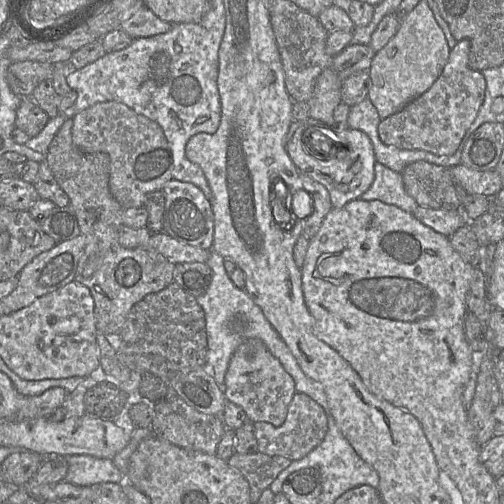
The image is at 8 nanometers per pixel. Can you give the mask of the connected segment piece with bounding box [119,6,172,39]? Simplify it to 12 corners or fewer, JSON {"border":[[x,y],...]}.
{"border":[[142,6],[119,29],[132,38],[168,32],[172,24]]}

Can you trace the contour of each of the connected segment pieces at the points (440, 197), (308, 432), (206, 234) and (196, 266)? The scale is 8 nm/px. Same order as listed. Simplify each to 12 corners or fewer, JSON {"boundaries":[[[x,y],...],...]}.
{"boundaries":[[[426,161],[401,172],[418,206],[462,211],[449,169]],[[296,392],[281,426],[253,427],[259,452],[295,461],[323,441],[324,409]],[[196,185],[164,187],[163,232],[211,250],[214,214]],[[207,263],[176,264],[174,282],[195,298],[212,280]]]}

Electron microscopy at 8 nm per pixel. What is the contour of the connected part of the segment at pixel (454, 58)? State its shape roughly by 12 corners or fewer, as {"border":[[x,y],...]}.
{"border":[[458,41],[434,84],[381,120],[384,144],[456,152],[486,90]]}

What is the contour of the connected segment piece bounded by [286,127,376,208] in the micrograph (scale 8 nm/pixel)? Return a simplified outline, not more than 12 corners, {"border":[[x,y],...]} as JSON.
{"border":[[350,127],[326,156],[297,130],[286,151],[325,186],[332,207],[359,199],[375,179],[371,140]]}

